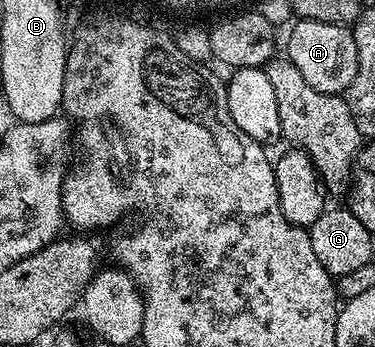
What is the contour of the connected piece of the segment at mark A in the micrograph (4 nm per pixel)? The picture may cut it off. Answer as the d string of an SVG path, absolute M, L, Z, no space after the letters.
M296 19L289 30L285 56L293 62L293 66L297 66L297 70L301 70L305 82L309 82L313 90L321 90L325 94L346 93L359 72L354 31L346 24L300 19Z

